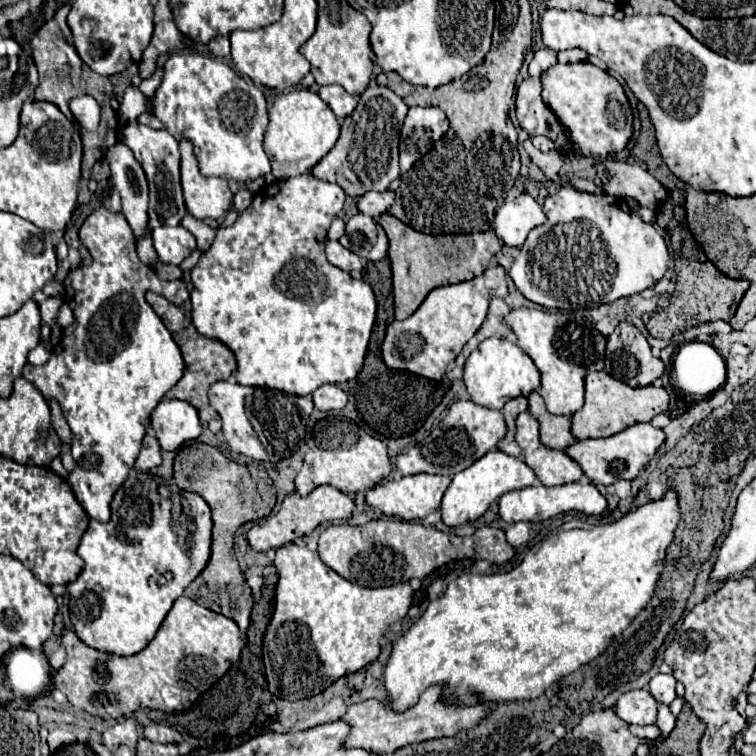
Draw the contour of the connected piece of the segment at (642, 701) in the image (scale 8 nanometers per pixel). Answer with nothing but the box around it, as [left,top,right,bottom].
[614,689,656,725]

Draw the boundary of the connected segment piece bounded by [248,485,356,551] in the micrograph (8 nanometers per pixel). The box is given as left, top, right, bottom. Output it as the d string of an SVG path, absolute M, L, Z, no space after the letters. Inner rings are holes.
M320 485L316 487L310 495L302 497L298 493L290 493L282 505L280 505L280 511L278 513L272 513L268 517L264 517L262 521L258 521L250 531L248 531L248 543L252 545L254 551L268 551L268 549L278 549L282 547L284 543L290 543L298 537L304 537L308 535L310 531L314 531L320 523L324 521L336 521L336 519L348 519L352 513L354 513L356 505L354 501L338 491L336 487L330 487L330 485Z

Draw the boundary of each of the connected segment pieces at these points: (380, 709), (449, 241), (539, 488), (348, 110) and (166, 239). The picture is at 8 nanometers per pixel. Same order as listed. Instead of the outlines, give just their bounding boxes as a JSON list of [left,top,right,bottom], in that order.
[[342,685,486,755],[380,213,474,319],[500,481,606,523],[318,85,356,119],[152,225,196,265]]

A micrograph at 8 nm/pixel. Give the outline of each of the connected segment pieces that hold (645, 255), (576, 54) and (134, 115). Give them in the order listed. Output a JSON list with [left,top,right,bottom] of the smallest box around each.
[[510,187,670,311],[557,48,588,63],[118,87,148,125]]

